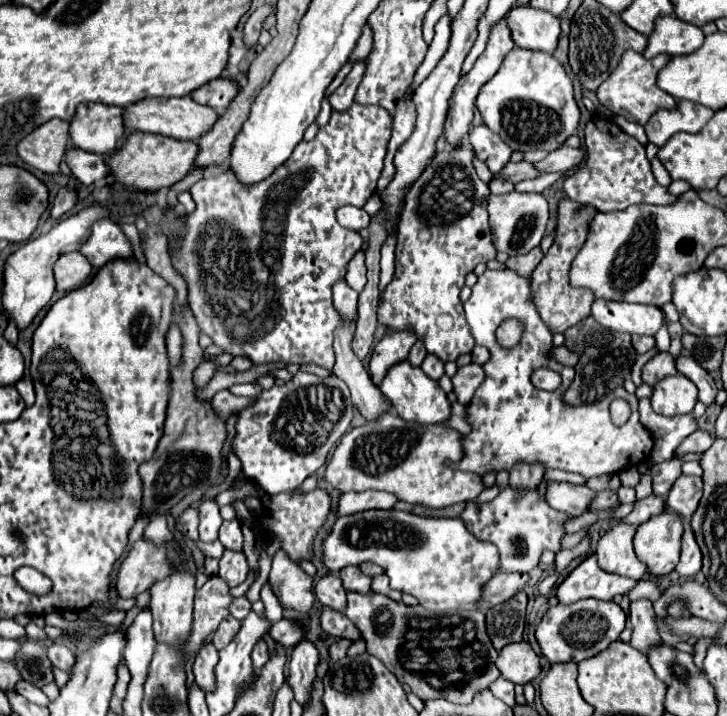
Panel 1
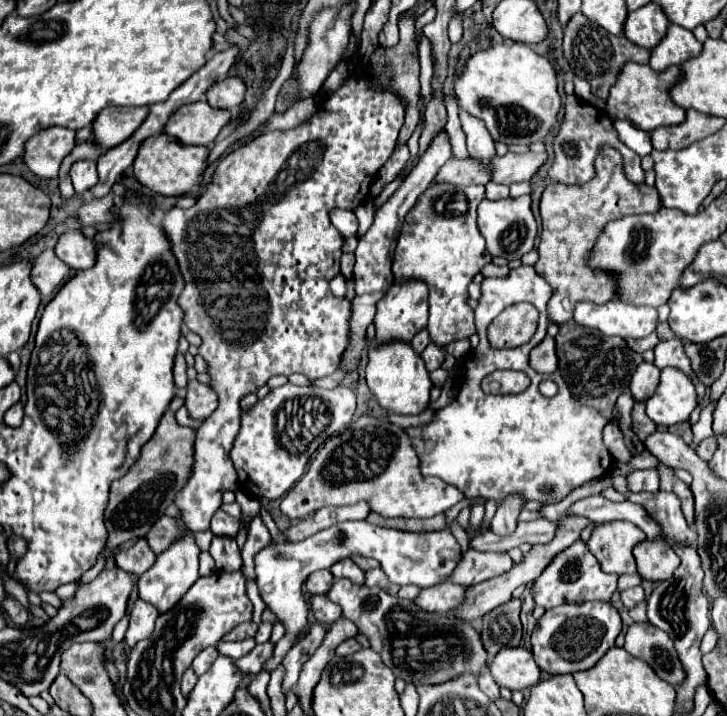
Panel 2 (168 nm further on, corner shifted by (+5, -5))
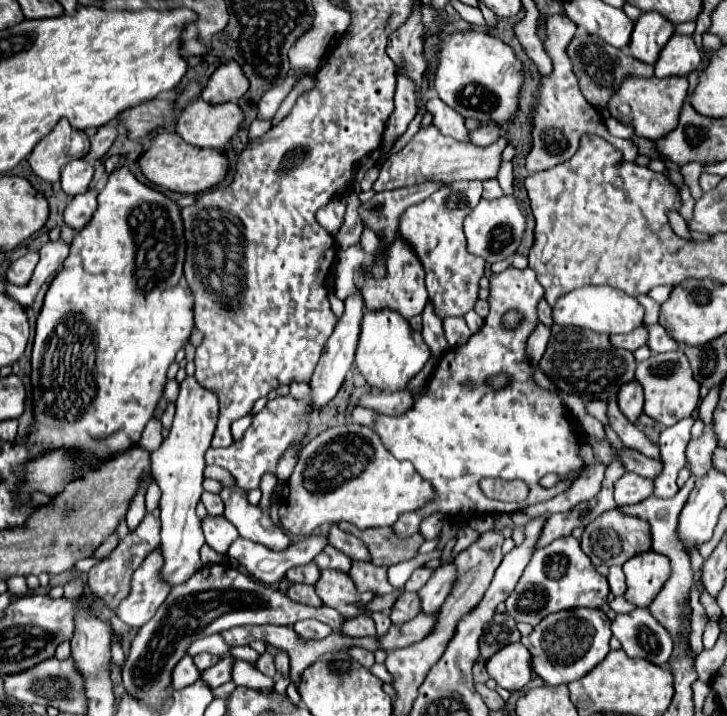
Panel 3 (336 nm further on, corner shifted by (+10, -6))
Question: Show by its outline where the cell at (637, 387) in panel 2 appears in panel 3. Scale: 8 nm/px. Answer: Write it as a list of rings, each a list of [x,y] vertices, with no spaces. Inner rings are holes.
[[[630,381],[622,385],[622,389],[618,391],[618,407],[626,415],[628,421],[632,423],[638,421],[642,413],[642,405],[644,405],[644,395],[642,395],[642,387],[638,385],[638,381]]]

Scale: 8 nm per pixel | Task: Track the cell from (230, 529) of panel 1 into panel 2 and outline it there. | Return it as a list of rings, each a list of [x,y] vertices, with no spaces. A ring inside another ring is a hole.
[[[223,510],[215,512],[213,520],[211,520],[211,532],[215,536],[225,536],[225,538],[235,538],[237,532],[241,528],[241,520],[227,516]]]

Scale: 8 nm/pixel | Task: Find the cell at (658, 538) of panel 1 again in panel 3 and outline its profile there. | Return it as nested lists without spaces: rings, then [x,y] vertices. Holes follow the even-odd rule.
[[[646,551],[630,557],[622,569],[628,585],[624,597],[636,607],[648,607],[670,577],[670,559],[656,551]]]

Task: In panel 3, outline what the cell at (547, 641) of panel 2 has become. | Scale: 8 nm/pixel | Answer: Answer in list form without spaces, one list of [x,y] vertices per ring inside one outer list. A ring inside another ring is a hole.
[[[578,607],[544,617],[528,637],[522,637],[522,643],[532,655],[534,673],[546,685],[562,685],[576,681],[594,669],[594,665],[598,665],[608,655],[610,637],[610,619],[604,611]]]

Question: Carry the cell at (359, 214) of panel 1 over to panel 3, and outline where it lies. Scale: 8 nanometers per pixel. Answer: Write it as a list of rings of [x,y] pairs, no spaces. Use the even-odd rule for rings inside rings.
[[[334,197],[330,203],[318,209],[316,219],[330,235],[336,235],[340,225],[344,223],[344,211],[346,211],[346,201],[342,197]]]

